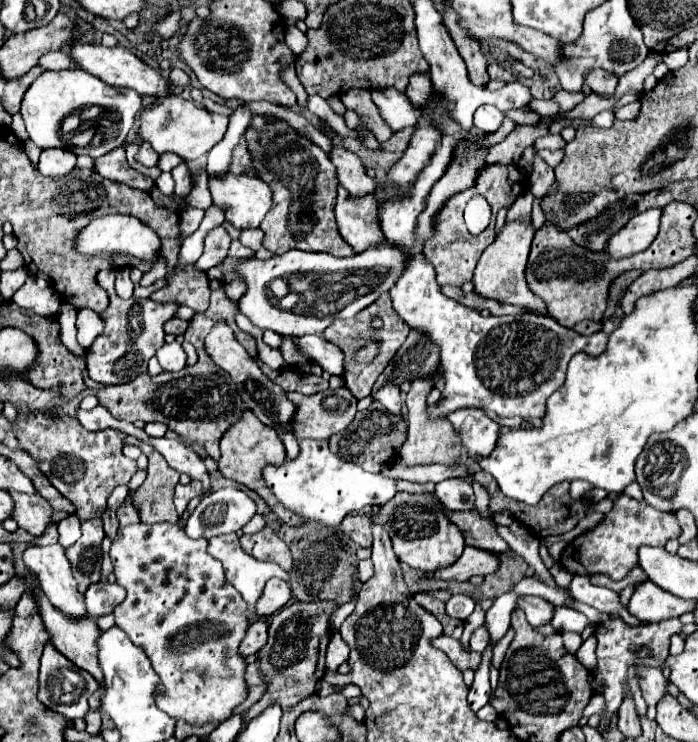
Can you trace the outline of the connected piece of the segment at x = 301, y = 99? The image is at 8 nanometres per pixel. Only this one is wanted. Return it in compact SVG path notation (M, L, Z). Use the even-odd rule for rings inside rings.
M294 63L285 64L285 66L281 68L281 80L295 92L295 96L297 96L297 104L299 104L299 106L305 106L307 92L305 92L305 88L301 86L301 82L299 82L297 76L295 76Z

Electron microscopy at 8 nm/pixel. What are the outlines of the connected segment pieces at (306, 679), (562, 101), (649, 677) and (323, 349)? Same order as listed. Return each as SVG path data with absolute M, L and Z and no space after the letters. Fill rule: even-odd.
M333 600L293 602L269 620L269 640L259 650L261 674L267 682L265 696L245 712L245 724L263 712L265 706L295 706L297 698L307 698L325 674L325 648L331 640L331 614L339 608ZM315 676L315 680L313 680Z
M559 90L555 96L553 96L553 100L559 104L560 111L569 112L569 110L573 110L579 102L583 102L583 92L575 92L575 94L571 94L571 92L565 92L565 90Z
M637 668L639 688L643 692L643 700L647 702L647 718L655 720L655 704L667 694L667 680L661 674L661 668Z
M301 336L293 338L293 342L311 360L317 360L325 372L337 376L343 374L343 352L335 344L323 340L321 336Z

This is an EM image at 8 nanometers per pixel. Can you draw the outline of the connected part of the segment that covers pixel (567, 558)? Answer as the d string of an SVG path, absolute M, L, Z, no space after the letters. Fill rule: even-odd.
M619 494L613 500L611 512L591 530L577 536L573 542L567 544L559 564L571 574L605 574L611 580L621 580L631 572L637 564L637 550L643 544L649 546L665 546L667 540L679 538L681 526L673 512L659 512L651 508L645 500L635 500L627 494Z

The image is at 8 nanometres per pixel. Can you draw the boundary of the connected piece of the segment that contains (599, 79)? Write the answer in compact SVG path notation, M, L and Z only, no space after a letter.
M593 68L591 72L587 72L585 76L585 84L599 96L605 96L605 94L613 94L615 92L615 86L617 86L617 76L607 72L607 70L601 70L601 68Z

